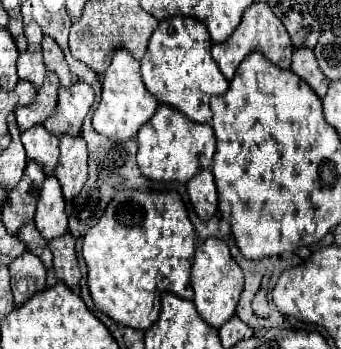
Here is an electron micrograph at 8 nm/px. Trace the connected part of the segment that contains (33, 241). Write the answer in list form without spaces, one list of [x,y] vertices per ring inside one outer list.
[[[28,221],[28,223],[18,231],[18,237],[26,243],[28,251],[36,253],[36,255],[42,259],[42,263],[44,263],[46,267],[52,265],[52,251],[48,249],[48,241],[40,235],[40,231],[36,229],[36,225],[34,225],[32,221]]]

